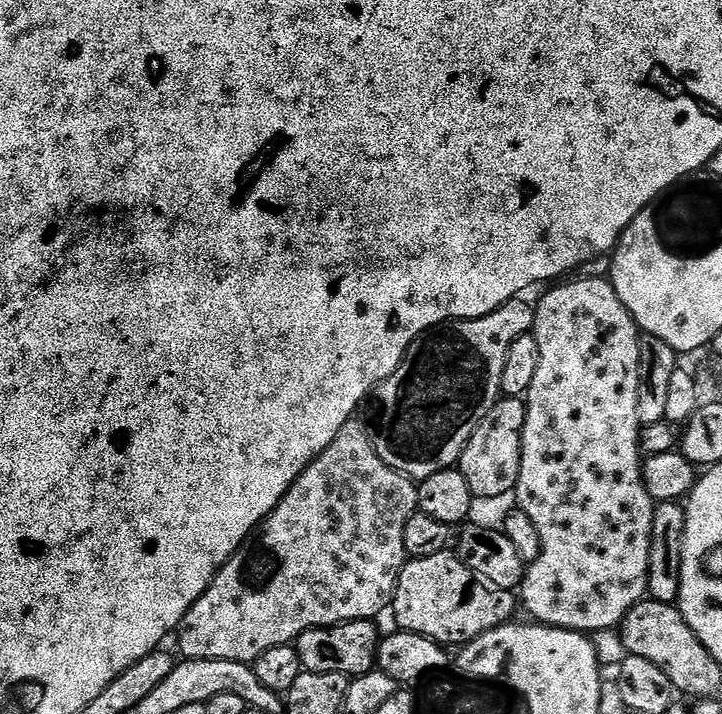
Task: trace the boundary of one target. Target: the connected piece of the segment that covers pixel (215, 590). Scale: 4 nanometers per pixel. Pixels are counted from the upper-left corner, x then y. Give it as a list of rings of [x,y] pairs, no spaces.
[[[353,418],[338,430],[334,442],[322,450],[320,457],[297,478],[290,486],[290,490],[280,499],[278,506],[260,523],[258,531],[249,536],[236,553],[229,558],[216,572],[208,589],[190,606],[186,618],[182,618],[178,629],[180,636],[180,656],[186,660],[225,659],[251,665],[266,650],[274,650],[274,646],[292,644],[306,630],[311,628],[328,628],[332,624],[345,624],[351,620],[375,621],[376,616],[387,613],[392,607],[392,600],[396,597],[398,578],[404,565],[410,557],[406,550],[406,522],[418,510],[416,506],[417,485],[409,477],[394,471],[382,458],[378,458],[378,450],[364,433],[364,425],[359,419]]]

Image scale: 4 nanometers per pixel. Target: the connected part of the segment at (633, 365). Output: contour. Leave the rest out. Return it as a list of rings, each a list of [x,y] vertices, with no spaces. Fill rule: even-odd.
[[[572,279],[549,287],[547,289],[549,292],[534,304],[534,326],[530,334],[538,342],[538,371],[534,373],[534,382],[530,382],[530,390],[526,397],[528,409],[526,410],[526,426],[522,434],[522,466],[518,470],[514,504],[526,514],[526,518],[530,518],[530,522],[534,522],[534,530],[538,530],[540,539],[540,556],[527,565],[524,580],[518,589],[518,600],[523,611],[525,608],[532,615],[529,617],[535,623],[546,624],[550,628],[567,628],[569,632],[591,634],[607,628],[616,628],[624,621],[628,611],[639,600],[648,596],[654,502],[642,478],[640,451],[642,425],[638,418],[638,350],[642,333],[637,328],[630,310],[622,306],[622,298],[618,298],[611,279]]]

